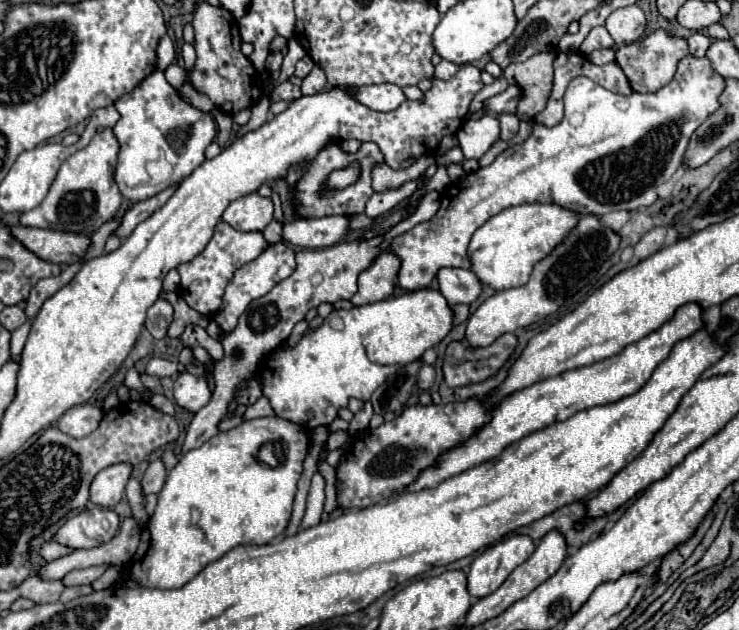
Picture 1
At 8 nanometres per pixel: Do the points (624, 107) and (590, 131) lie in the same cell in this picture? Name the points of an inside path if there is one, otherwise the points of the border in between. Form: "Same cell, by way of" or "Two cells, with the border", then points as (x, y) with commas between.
Same cell, by way of (615, 98), (589, 129)

